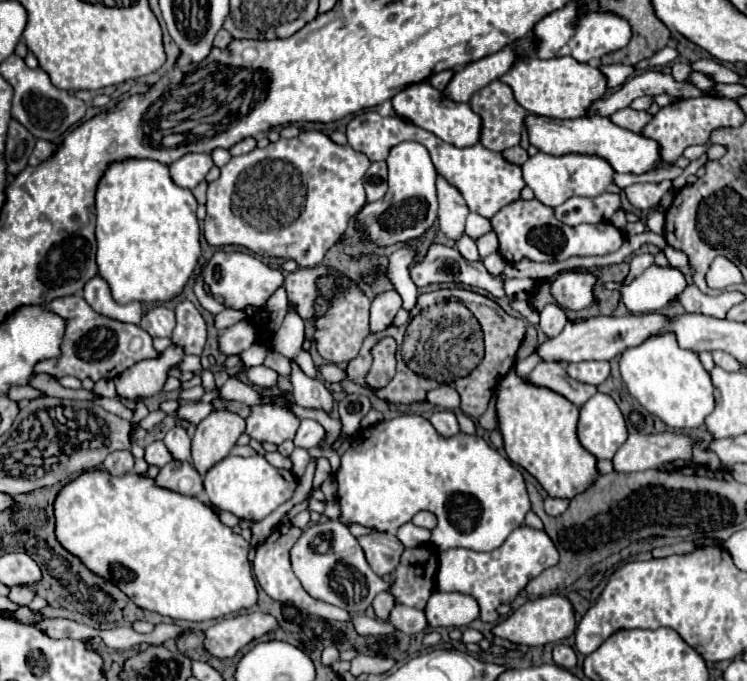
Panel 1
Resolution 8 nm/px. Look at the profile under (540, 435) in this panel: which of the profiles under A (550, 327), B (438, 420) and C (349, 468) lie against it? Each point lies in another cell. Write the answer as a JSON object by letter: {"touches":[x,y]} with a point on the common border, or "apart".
{"A":"apart","B":"apart","C":{"touches":[513,463]}}

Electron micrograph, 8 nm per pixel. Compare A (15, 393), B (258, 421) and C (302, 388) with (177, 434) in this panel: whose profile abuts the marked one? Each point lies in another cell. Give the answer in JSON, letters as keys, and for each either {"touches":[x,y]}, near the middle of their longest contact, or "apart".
{"A":"apart","B":"apart","C":"apart"}

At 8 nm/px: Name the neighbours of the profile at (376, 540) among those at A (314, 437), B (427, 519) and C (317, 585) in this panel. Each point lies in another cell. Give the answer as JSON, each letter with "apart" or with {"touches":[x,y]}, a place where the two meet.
{"A":"apart","B":"apart","C":{"touches":[367,559]}}

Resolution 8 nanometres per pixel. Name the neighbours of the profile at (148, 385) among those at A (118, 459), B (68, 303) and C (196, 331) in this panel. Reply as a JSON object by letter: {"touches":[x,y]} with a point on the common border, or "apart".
{"A":"apart","B":{"touches":[135,363]},"C":{"touches":[180,347]}}

